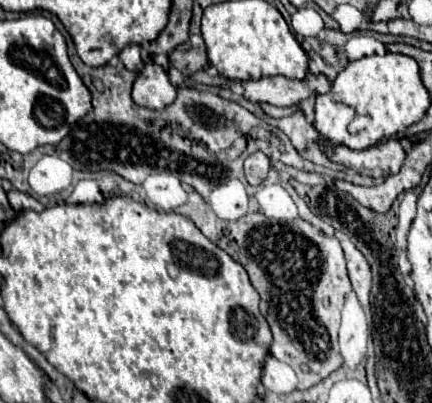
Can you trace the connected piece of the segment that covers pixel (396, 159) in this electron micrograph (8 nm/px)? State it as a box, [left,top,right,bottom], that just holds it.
[323,137,407,177]

